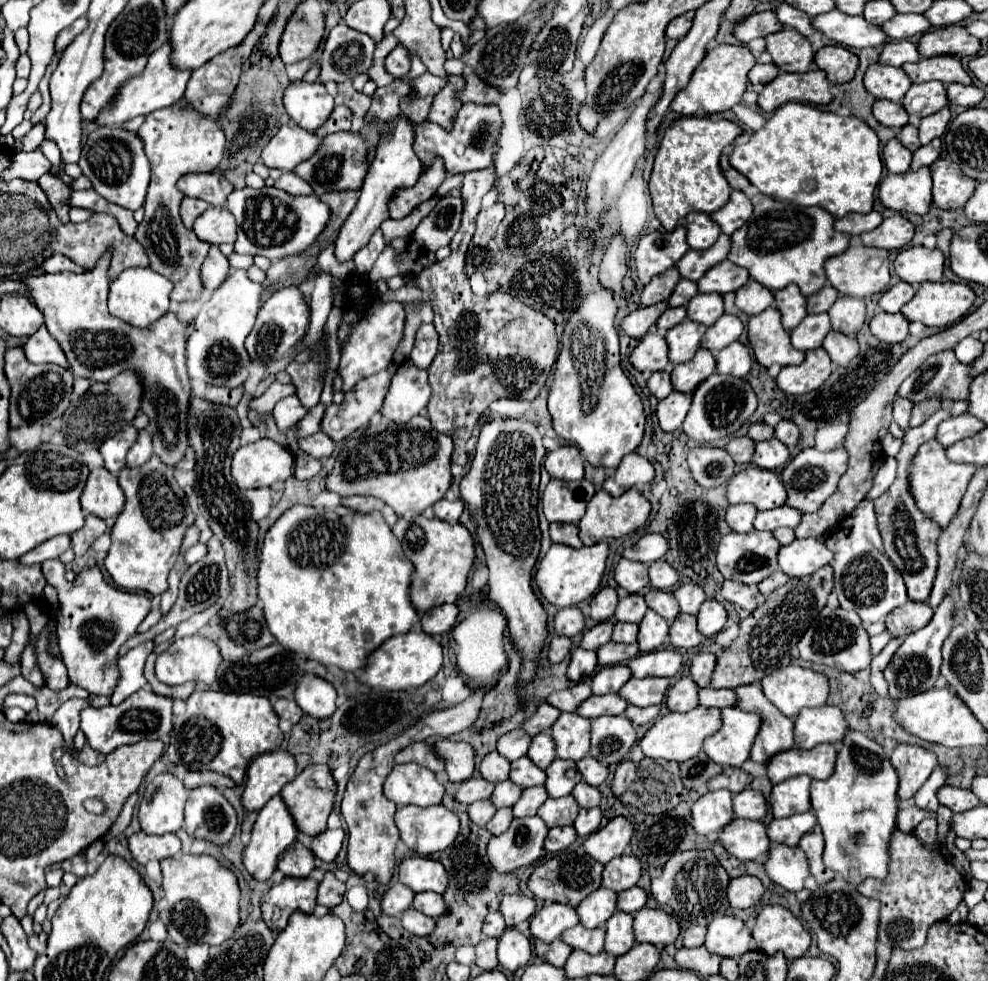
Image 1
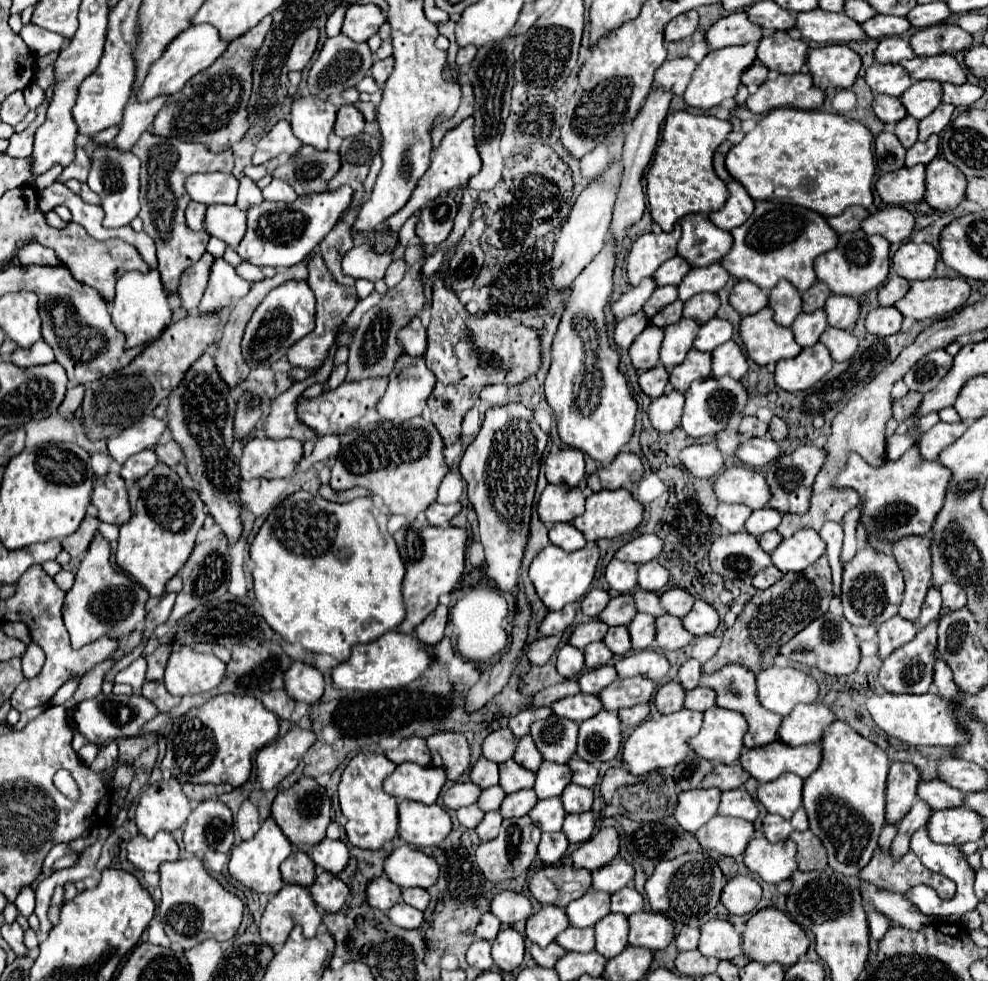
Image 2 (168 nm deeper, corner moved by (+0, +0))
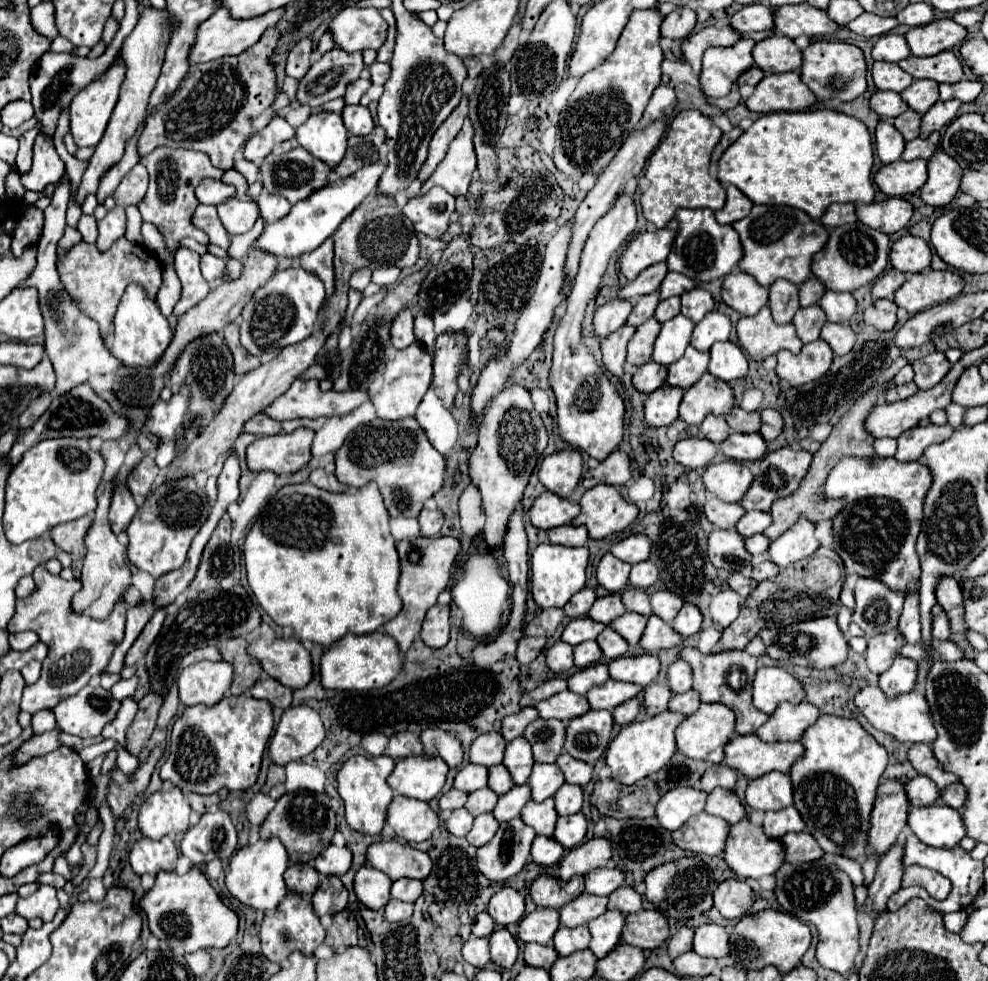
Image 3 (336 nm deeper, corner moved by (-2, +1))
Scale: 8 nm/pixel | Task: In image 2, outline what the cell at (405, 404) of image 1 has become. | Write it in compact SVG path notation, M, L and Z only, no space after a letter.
M401 355L389 375L389 387L381 397L377 411L389 421L417 417L421 415L433 387L435 375L425 367L423 357Z

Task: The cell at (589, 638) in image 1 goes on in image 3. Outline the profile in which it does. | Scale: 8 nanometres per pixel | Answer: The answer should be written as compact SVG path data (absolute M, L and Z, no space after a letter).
M587 616L585 618L573 618L565 626L565 630L561 634L561 640L571 644L571 646L577 646L585 640L595 640L599 636L599 632L603 632L603 628L605 628L605 624L599 624L591 618L587 618Z

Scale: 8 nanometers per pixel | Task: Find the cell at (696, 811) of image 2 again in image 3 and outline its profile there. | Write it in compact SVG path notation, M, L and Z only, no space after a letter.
M673 788L665 792L655 808L655 816L665 830L681 828L691 816L703 812L707 794L697 788Z

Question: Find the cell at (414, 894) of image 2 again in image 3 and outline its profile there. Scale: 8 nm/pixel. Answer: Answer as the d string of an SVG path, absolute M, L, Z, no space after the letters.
M399 878L391 886L391 896L403 902L415 902L421 896L421 892L423 892L421 880L413 880L413 878Z

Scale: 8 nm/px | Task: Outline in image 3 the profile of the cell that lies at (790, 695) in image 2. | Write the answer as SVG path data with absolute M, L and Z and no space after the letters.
M759 668L753 680L753 706L771 714L781 700L801 702L805 698L803 686L783 668Z

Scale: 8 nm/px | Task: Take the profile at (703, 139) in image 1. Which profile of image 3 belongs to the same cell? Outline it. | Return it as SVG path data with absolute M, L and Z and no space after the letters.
M697 110L679 112L667 128L665 138L659 142L655 152L649 158L647 180L651 186L641 194L641 208L645 220L653 222L657 228L663 228L677 208L701 208L707 206L713 212L723 208L725 190L717 178L709 176L709 162L715 144L721 138L721 130L711 124L707 116Z

